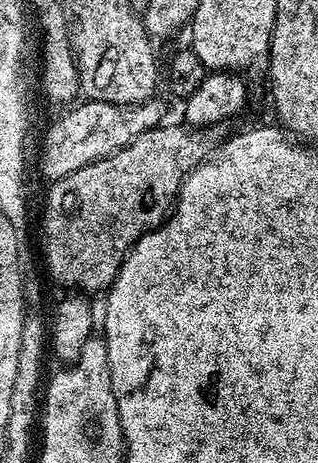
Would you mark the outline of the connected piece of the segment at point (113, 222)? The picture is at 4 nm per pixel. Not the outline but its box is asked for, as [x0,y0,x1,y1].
[42,122,228,292]

